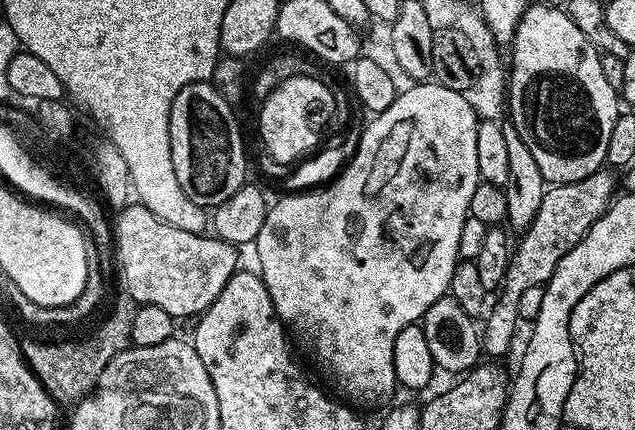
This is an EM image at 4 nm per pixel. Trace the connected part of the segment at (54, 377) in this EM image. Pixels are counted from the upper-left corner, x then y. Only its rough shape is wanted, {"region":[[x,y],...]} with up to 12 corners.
{"region":[[120,292],[111,314],[80,341],[21,344],[56,405],[98,385],[131,345],[137,306]]}

